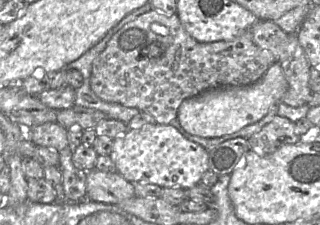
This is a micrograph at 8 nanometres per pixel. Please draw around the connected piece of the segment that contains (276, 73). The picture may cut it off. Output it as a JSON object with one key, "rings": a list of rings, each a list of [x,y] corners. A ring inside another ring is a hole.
{"rings":[[[273,63],[256,83],[244,87],[220,87],[185,99],[177,113],[177,120],[192,135],[205,138],[234,133],[261,120],[273,105],[282,102],[288,83],[281,64]]]}

